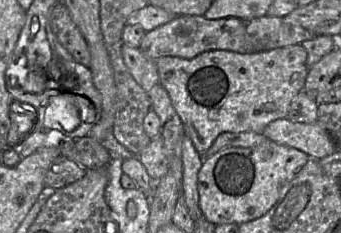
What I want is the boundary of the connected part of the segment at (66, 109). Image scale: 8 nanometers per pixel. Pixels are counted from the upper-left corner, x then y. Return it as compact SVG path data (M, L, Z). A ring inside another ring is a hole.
M59 92L49 98L42 110L42 118L50 124L50 128L65 133L87 119L90 106L91 102L82 95Z

